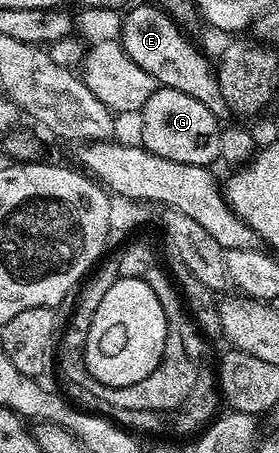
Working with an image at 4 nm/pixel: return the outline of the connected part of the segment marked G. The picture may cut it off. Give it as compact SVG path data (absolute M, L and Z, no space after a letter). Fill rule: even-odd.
M157 87L156 92L150 94L150 98L146 98L143 108L138 113L138 119L139 143L147 152L187 164L201 160L205 166L212 166L212 163L221 159L219 148L221 121L217 120L210 110L206 110L206 106L198 102L198 98L190 98L190 94L182 94L182 90Z

